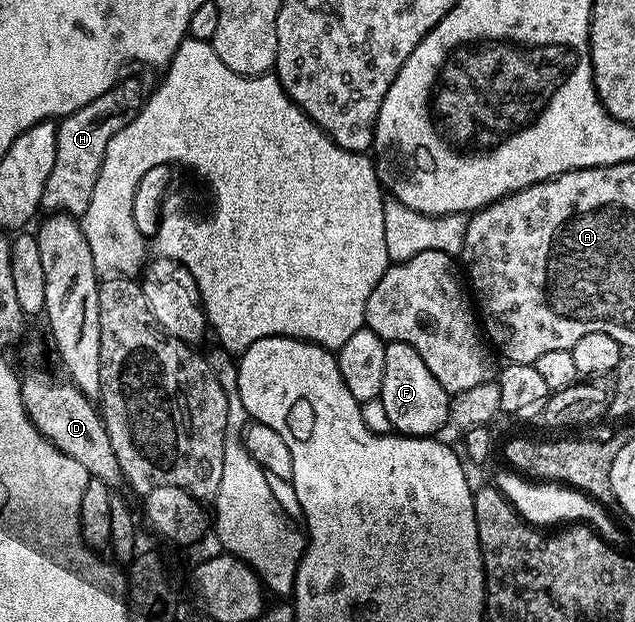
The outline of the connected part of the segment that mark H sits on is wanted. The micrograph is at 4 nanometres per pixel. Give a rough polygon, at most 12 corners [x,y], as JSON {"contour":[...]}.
{"contour":[[146,88],[107,89],[57,123],[41,211],[79,217],[107,141]]}

